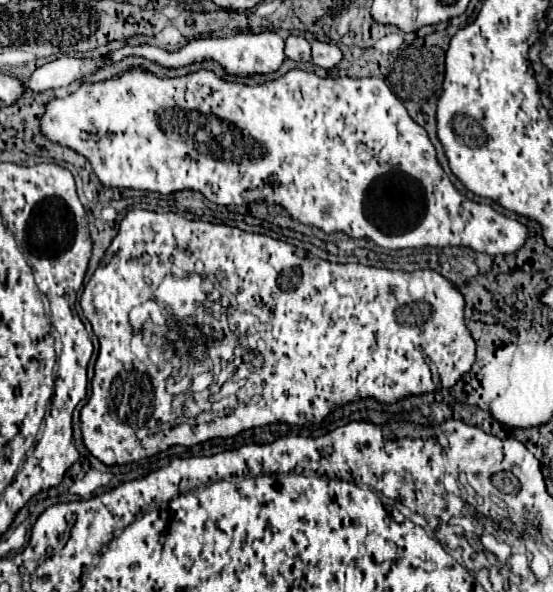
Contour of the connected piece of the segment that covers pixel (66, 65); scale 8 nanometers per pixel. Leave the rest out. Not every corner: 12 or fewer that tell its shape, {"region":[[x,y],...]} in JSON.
{"region":[[62,57],[40,65],[28,81],[32,91],[66,87],[98,71],[106,57]]}

